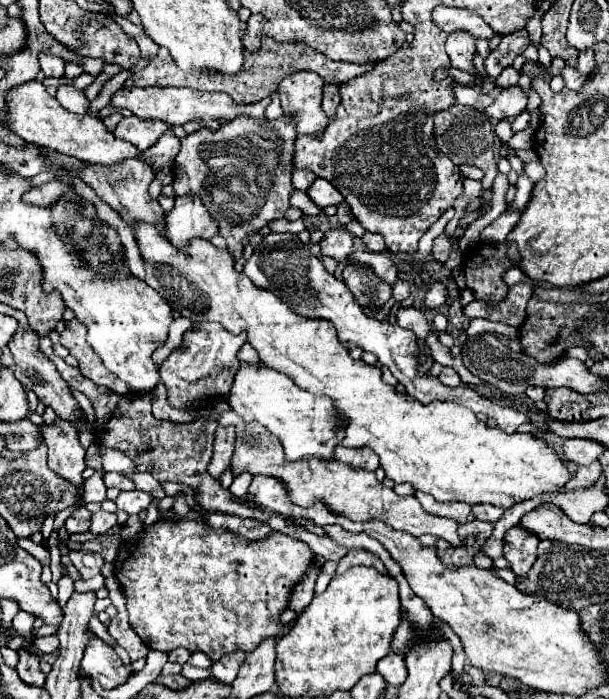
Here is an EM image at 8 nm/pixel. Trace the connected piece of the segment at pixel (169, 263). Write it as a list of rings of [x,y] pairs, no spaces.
[[[145,222],[135,226],[135,240],[147,270],[145,282],[157,290],[179,316],[189,318],[191,322],[219,322],[233,334],[245,332],[247,342],[257,350],[259,360],[265,366],[289,374],[293,380],[297,380],[297,386],[313,394],[327,394],[343,420],[341,426],[345,428],[345,438],[339,444],[347,448],[371,448],[379,456],[387,478],[395,484],[409,482],[415,490],[427,492],[439,502],[493,504],[511,508],[513,504],[543,492],[561,492],[563,484],[567,484],[571,478],[565,462],[545,444],[545,440],[531,434],[505,434],[499,428],[487,428],[485,422],[479,422],[469,408],[453,402],[421,404],[409,394],[399,394],[393,386],[383,382],[377,366],[369,366],[363,360],[353,360],[349,356],[349,350],[339,344],[329,320],[293,314],[293,310],[289,310],[281,298],[255,286],[243,272],[237,272],[233,256],[227,248],[217,248],[209,240],[193,238],[187,250],[177,250],[155,224]]]

